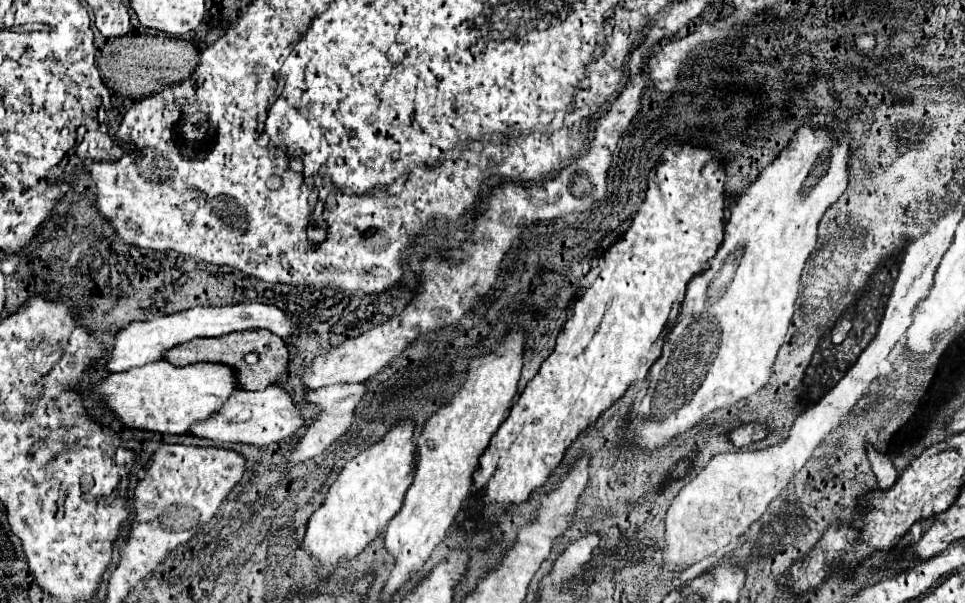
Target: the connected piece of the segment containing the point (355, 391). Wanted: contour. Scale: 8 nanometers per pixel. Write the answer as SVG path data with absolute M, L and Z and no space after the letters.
M356 383L356 385L330 385L330 387L320 387L316 391L306 391L304 393L304 401L314 405L316 415L314 415L314 421L306 427L306 433L302 437L298 437L296 446L294 448L291 448L289 445L287 446L284 452L285 458L289 462L303 462L314 457L314 455L318 455L320 451L324 451L328 445L332 445L352 425L354 409L356 409L358 401L362 401L366 391L368 389L366 389L364 383Z

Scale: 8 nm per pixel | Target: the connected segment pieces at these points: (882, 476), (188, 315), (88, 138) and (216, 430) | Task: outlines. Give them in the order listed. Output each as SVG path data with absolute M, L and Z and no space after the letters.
M866 443L866 451L868 451L868 459L870 459L870 463L872 463L872 471L874 471L874 475L878 477L878 487L886 489L886 487L892 485L892 481L896 481L896 477L898 477L892 461L890 461L886 455L882 455L882 453L880 453L874 445L870 445L870 443Z
M238 303L238 305L226 305L226 307L192 307L174 315L162 315L148 321L128 323L124 329L116 333L116 343L112 345L104 367L108 373L142 367L146 363L160 361L164 351L168 351L170 347L192 341L196 337L220 337L226 333L248 331L248 329L266 329L274 335L288 337L294 331L296 321L298 321L296 315L288 315L280 311L278 307L262 305L262 303Z
M100 130L87 131L83 141L77 145L74 154L76 164L86 160L118 160L123 155L123 149L117 146L107 133Z
M270 385L262 391L236 391L228 397L222 409L214 411L206 421L196 421L188 429L188 435L198 439L210 439L214 443L244 443L262 447L294 437L294 433L302 425L306 425L306 419L300 417L288 391L278 385Z

